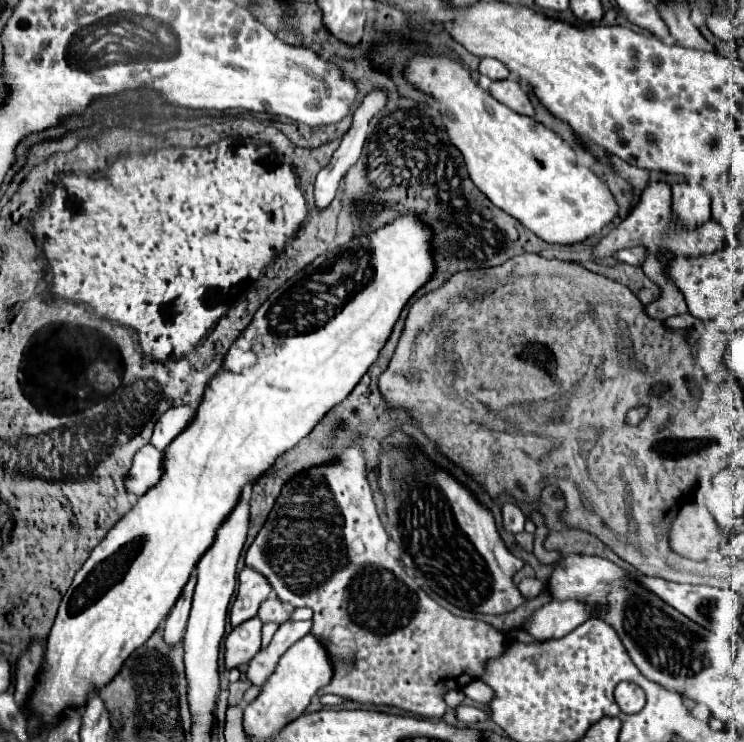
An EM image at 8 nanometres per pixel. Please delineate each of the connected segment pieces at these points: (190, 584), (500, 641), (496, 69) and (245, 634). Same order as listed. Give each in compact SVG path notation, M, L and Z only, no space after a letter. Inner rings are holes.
M196 574L190 576L190 580L186 582L182 594L178 596L178 602L172 606L170 614L164 620L164 638L168 644L176 644L182 640L186 624L188 624L188 614L190 614L190 604L192 604L192 592L196 586Z
M354 440L338 460L302 470L282 486L266 524L246 552L246 566L258 570L284 604L306 606L314 612L310 634L324 642L334 670L330 684L318 692L320 696L338 694L356 702L398 706L420 716L442 718L446 712L442 694L448 692L444 686L462 690L476 680L484 662L506 650L506 638L486 622L454 616L438 606L414 584L414 578L406 574L386 546L388 534L372 500L364 452L360 440Z
M482 58L480 66L478 66L478 72L492 78L492 80L504 80L504 78L510 76L508 68L502 62L494 60L494 58Z
M254 616L248 622L236 626L224 640L224 666L226 670L248 664L260 650L262 622Z

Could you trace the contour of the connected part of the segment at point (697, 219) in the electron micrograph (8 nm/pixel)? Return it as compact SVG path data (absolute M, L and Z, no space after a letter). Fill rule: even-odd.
M674 184L672 206L684 228L692 228L710 220L710 196L702 184Z

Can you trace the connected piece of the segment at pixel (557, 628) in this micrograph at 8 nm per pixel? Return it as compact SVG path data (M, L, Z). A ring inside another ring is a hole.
M552 600L550 604L538 608L526 620L522 630L542 642L566 636L588 618L594 618L594 606L578 600Z

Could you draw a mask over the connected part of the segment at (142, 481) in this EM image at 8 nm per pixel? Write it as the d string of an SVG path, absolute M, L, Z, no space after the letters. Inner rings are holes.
M144 446L136 456L126 478L126 488L134 496L142 496L150 486L154 486L162 476L164 452L154 450L154 446Z

